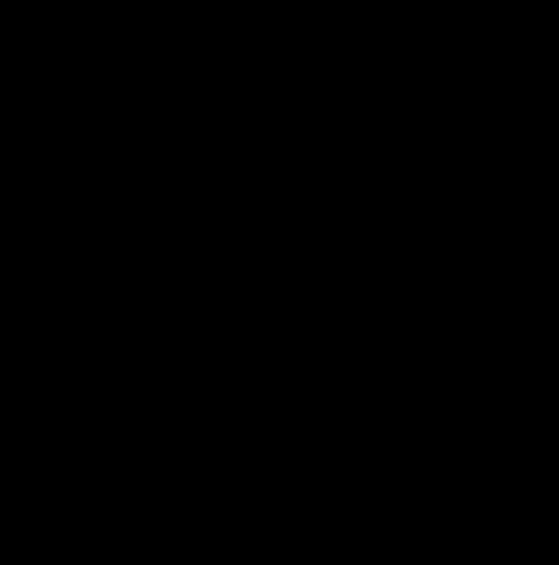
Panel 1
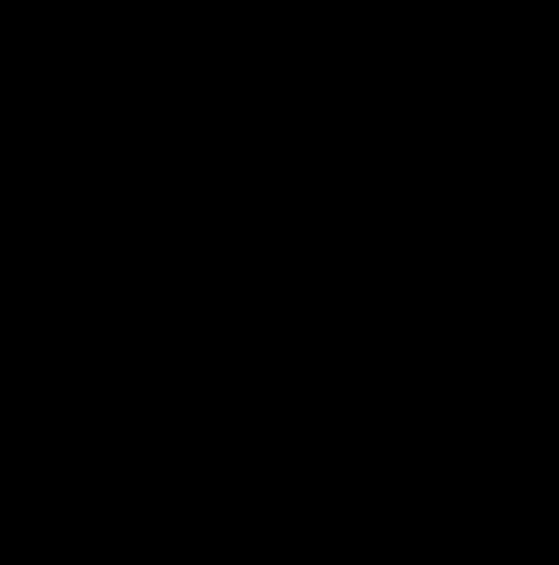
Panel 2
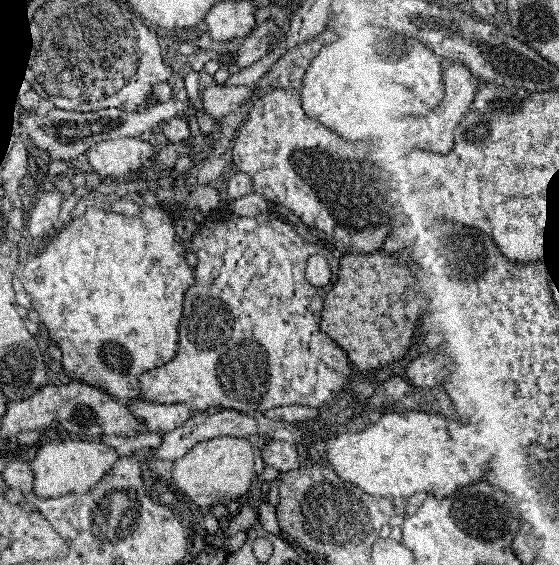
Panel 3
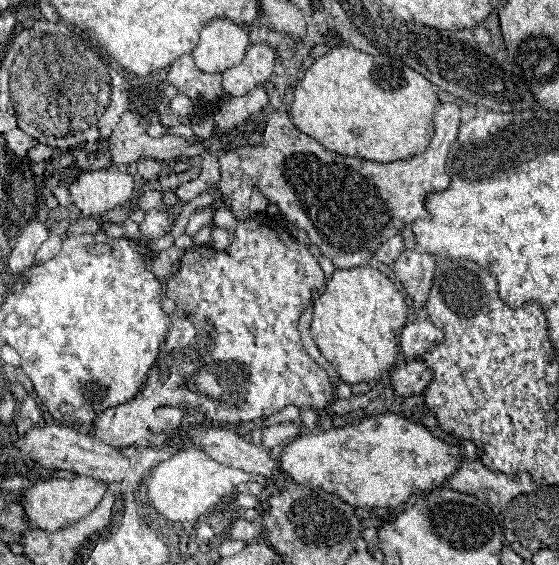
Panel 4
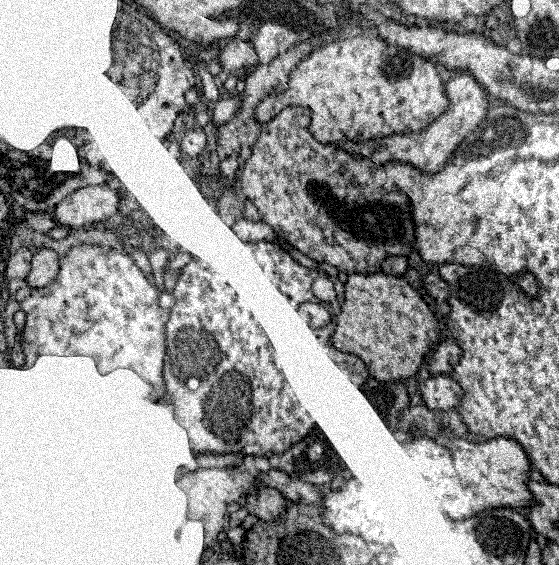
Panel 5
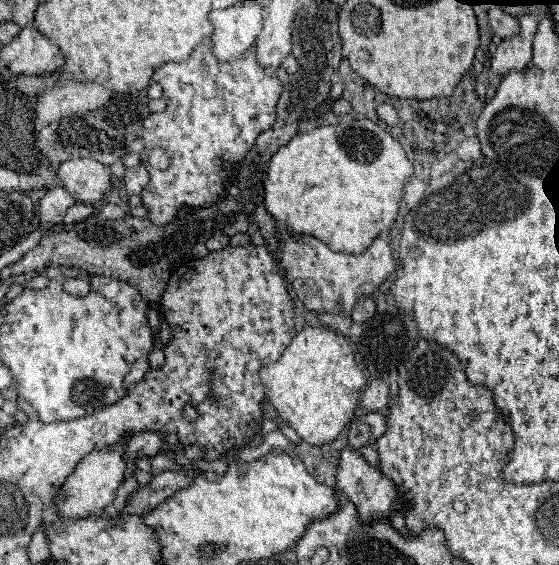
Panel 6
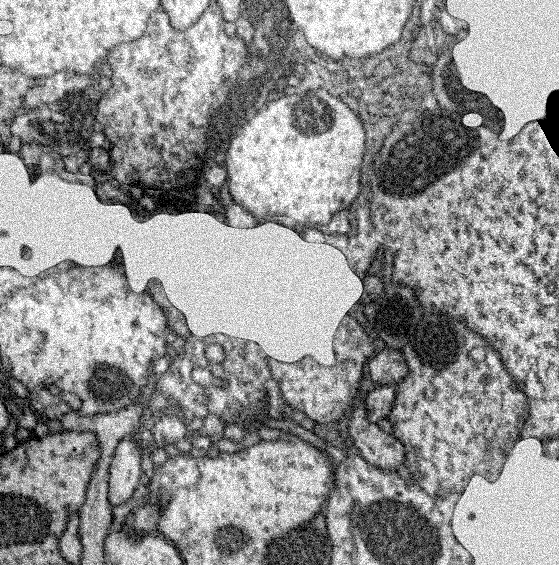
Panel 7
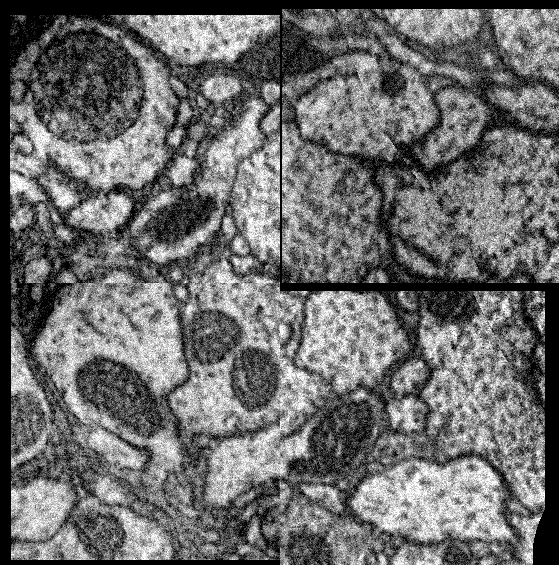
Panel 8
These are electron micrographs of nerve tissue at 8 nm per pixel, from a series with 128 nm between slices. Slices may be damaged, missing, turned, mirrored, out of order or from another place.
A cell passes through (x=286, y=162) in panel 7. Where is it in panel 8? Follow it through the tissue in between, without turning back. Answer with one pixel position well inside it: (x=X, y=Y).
(x=366, y=116)

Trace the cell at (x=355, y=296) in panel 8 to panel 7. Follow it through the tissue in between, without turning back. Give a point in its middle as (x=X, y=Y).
(x=319, y=371)

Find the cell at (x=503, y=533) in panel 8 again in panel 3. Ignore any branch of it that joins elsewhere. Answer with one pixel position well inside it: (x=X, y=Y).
(x=404, y=453)

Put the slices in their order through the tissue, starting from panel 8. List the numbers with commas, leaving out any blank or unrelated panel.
8, 5, 3, 4, 6, 7

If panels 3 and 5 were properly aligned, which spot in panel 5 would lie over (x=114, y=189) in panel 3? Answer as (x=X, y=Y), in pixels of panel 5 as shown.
(x=91, y=234)

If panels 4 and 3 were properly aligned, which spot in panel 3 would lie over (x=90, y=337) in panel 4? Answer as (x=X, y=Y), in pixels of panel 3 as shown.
(x=115, y=299)

